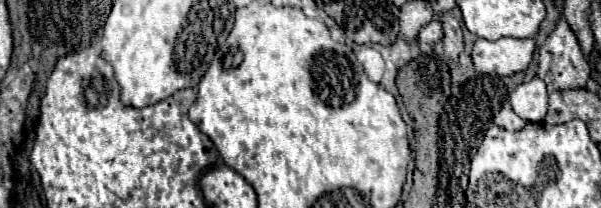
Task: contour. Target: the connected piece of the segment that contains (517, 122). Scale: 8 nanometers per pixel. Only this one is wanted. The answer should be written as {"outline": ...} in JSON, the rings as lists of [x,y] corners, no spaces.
{"outline":[[[505,102],[503,104],[503,108],[501,108],[501,112],[495,116],[495,120],[493,120],[497,126],[501,126],[501,128],[505,128],[505,130],[521,130],[523,126],[525,126],[525,120],[523,118],[519,118],[515,112],[513,112],[513,108],[511,108],[511,104],[509,102]]]}

